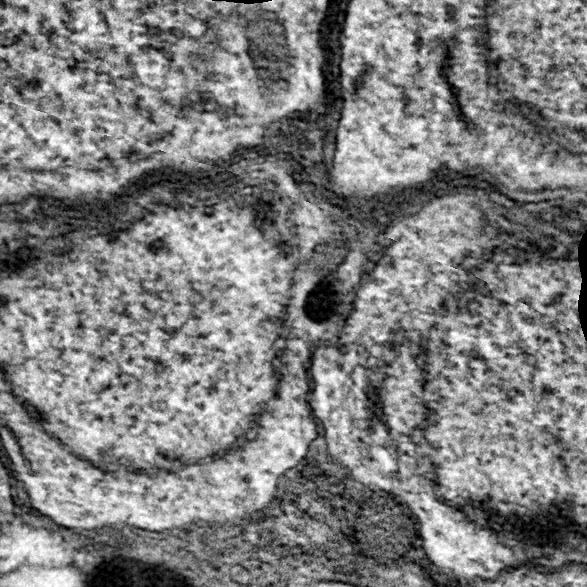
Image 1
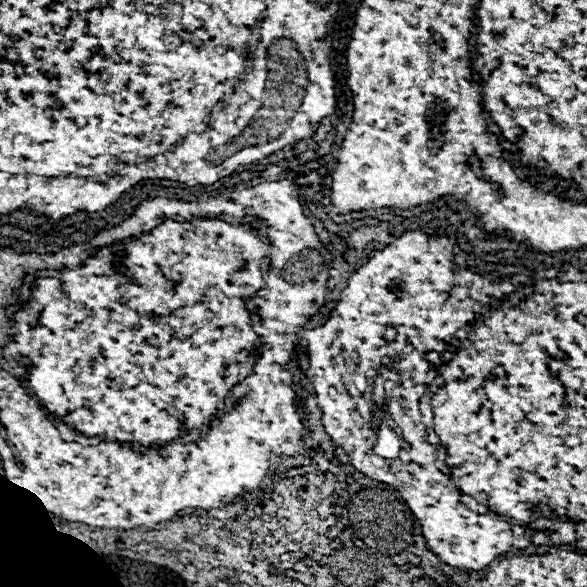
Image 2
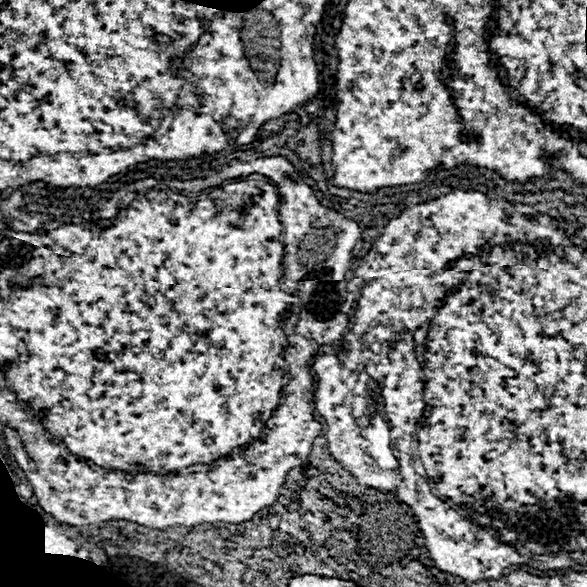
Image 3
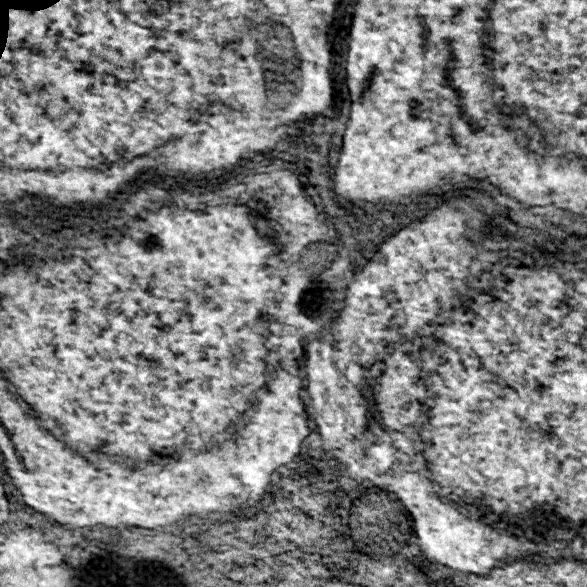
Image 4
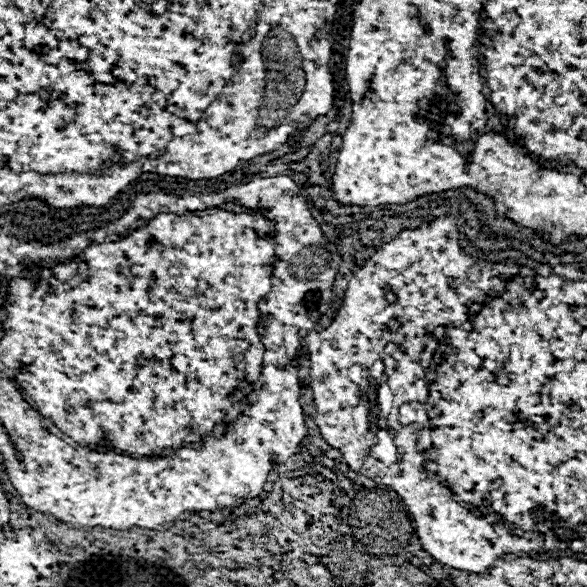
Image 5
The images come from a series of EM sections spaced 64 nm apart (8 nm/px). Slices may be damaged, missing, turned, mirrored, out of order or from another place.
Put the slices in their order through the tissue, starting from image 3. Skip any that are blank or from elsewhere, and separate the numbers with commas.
3, 1, 4, 5, 2

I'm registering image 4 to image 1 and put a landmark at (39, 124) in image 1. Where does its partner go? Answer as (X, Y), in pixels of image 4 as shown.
(33, 121)

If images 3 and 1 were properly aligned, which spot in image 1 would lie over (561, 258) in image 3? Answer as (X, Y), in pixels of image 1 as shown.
(565, 256)

